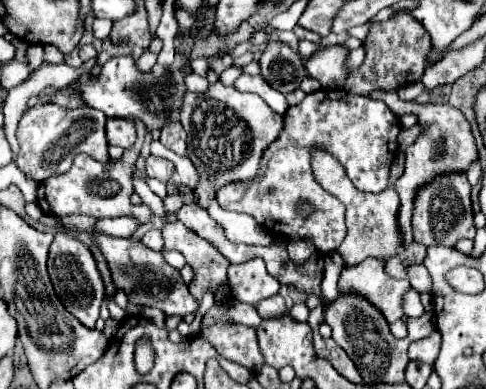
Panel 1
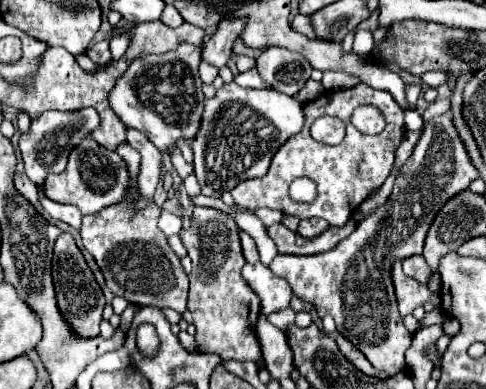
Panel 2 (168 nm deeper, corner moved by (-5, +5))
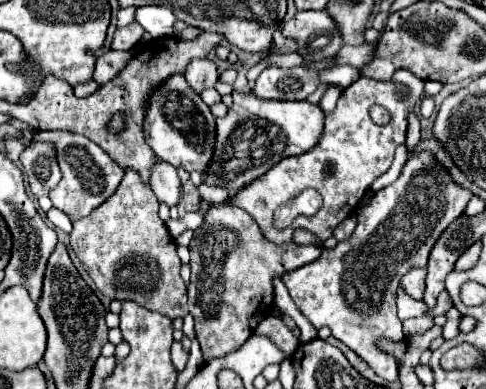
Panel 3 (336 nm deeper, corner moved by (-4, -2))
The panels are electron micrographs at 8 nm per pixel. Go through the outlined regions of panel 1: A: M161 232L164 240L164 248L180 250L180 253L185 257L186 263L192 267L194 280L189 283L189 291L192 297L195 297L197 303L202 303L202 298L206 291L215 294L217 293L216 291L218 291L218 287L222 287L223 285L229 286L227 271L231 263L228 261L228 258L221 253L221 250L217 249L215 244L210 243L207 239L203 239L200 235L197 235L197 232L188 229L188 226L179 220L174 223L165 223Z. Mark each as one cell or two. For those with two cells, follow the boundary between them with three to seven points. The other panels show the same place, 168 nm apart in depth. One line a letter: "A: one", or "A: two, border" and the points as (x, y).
A: one

